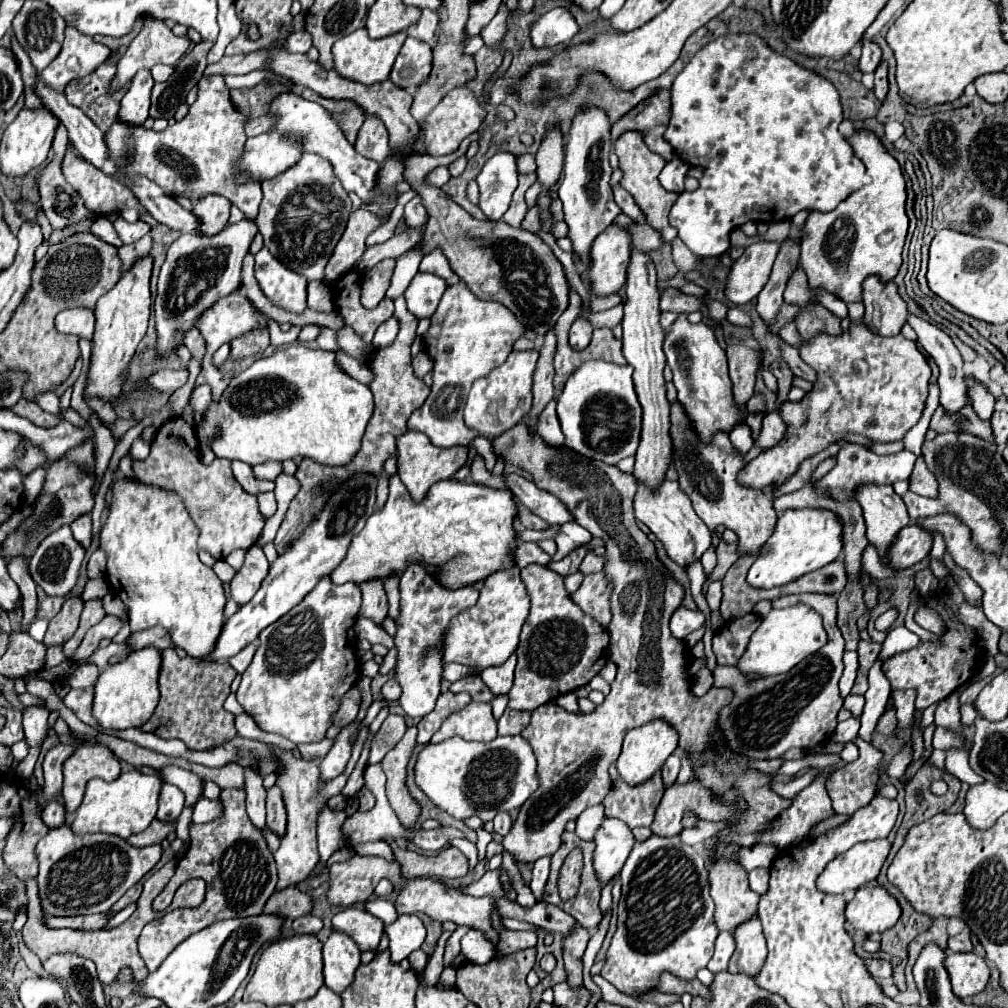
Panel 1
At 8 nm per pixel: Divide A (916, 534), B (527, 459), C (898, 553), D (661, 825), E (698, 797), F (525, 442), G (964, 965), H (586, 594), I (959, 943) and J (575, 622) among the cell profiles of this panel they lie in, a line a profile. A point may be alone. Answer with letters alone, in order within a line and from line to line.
A C
B F
D E
G
H
I
J

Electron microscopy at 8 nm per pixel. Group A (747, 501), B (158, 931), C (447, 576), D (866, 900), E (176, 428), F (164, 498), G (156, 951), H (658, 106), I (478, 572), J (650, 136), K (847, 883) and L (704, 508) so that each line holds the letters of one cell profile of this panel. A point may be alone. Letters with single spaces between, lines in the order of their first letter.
A L
B G
C I
D
E
F
H J
K

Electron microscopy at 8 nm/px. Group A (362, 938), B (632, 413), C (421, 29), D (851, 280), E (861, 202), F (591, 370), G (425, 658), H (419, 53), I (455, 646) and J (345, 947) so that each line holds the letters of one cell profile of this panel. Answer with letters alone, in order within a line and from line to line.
A
B F
C
D E
G
H
I
J

